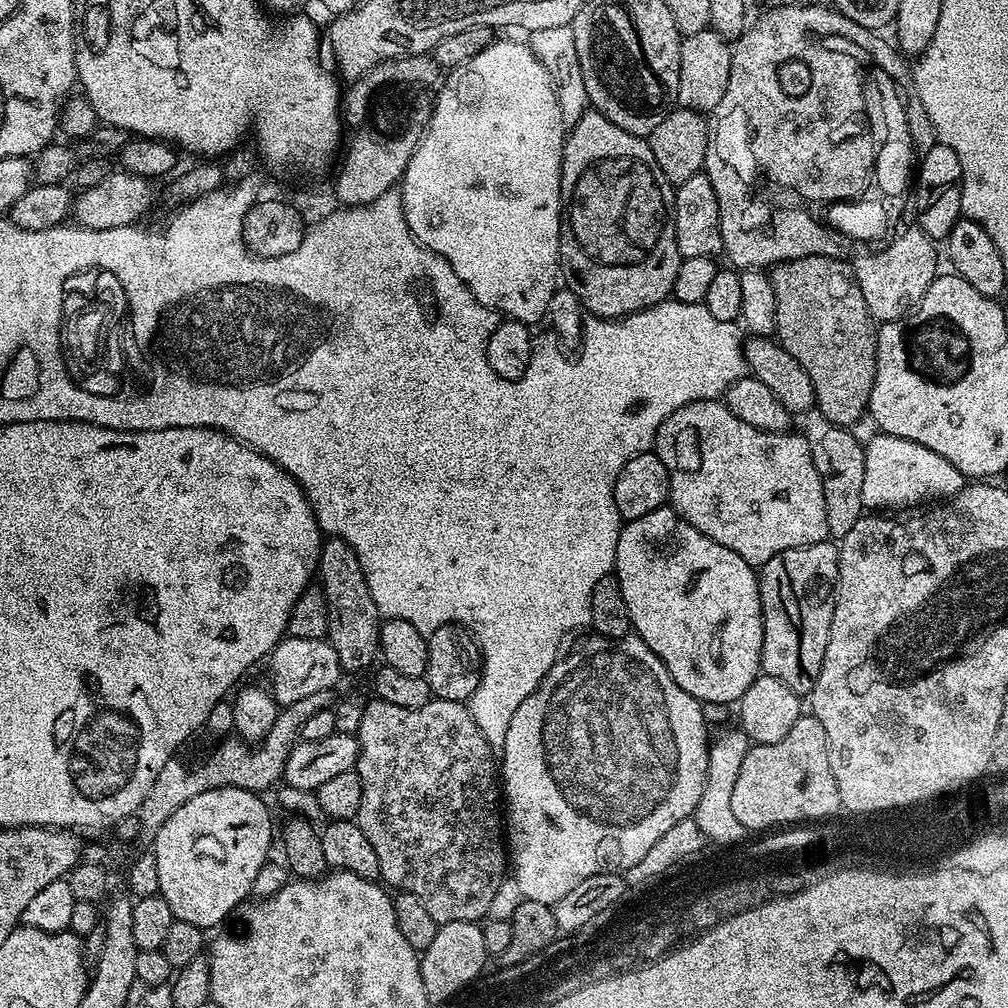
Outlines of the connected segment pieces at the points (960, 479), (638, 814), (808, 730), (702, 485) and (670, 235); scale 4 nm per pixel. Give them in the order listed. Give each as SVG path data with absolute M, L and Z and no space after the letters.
M876 434L872 441L864 444L866 474L862 478L862 502L868 510L896 510L912 508L923 500L943 502L956 496L966 486L966 477L942 454L926 450L918 442L906 438Z
M595 634L589 636L589 640L582 641L573 652L565 651L556 661L556 665L548 671L546 678L542 678L542 682L534 690L534 694L530 694L530 698L526 698L526 702L522 702L522 706L518 706L518 710L514 710L514 718L510 718L510 726L506 730L506 742L502 749L502 755L504 755L504 760L502 756L502 796L506 801L506 851L510 857L510 876L511 879L512 876L516 879L515 891L519 892L523 899L553 906L562 898L566 898L566 894L570 894L570 890L574 890L574 886L578 886L578 882L586 882L586 878L590 878L594 874L606 874L607 872L623 874L630 866L634 866L634 862L642 862L642 858L646 858L646 853L650 851L650 846L654 846L654 842L658 842L658 838L662 838L662 834L666 834L666 830L670 830L670 826L675 826L676 823L689 819L695 813L698 798L702 798L706 770L708 769L708 749L710 747L708 731L710 731L710 725L702 716L702 704L690 694L686 694L686 690L682 690L682 686L678 686L678 682L674 682L670 670L666 670L666 666L662 662L662 658L658 658L658 654L654 654L654 650L650 650L646 646L646 642L642 642L640 637L635 634L629 634L620 640L613 641Z
M801 714L798 718L798 722L794 722L794 726L790 726L790 730L787 734L785 734L779 742L770 742L769 744L752 744L751 747L748 749L748 753L746 754L746 758L742 758L742 766L738 770L738 779L734 782L734 790L730 793L730 806L734 810L734 818L738 818L738 822L742 822L742 826L745 830L752 830L752 828L770 828L766 830L772 830L776 827L775 824L782 824L778 826L796 826L799 825L801 822L820 822L824 819L823 816L832 816L837 811L838 813L841 811L842 805L840 803L840 795L838 794L838 786L834 782L834 774L830 770L830 758L828 757L828 739L826 738L826 730L822 730L822 722L818 722L818 718L811 714Z
M719 399L690 402L678 410L674 410L674 414L670 414L666 418L666 422L662 422L654 445L657 458L662 462L662 466L666 466L668 471L668 498L671 507L675 508L683 520L690 522L690 526L694 526L702 534L706 534L706 538L714 538L714 542L718 542L718 546L726 546L726 550L734 550L734 554L738 554L738 558L742 558L753 566L763 566L766 562L770 562L770 558L774 558L774 554L778 554L782 550L810 546L828 540L826 498L822 494L822 478L818 478L818 470L814 466L812 445L809 437L795 436L794 433L795 431L792 430L787 432L758 430L754 426L742 422L742 418L738 418Z
M585 110L564 137L560 198L566 202L560 217L562 280L591 315L619 320L672 296L682 259L672 217L676 194L674 185L662 174L662 166L654 162L645 137L614 126L614 122L600 112Z

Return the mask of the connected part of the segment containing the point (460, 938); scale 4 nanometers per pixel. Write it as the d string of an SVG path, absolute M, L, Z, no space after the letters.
M450 922L437 927L434 942L420 956L422 986L433 1005L465 991L485 971L484 960L489 959L482 942L483 927L476 922Z

